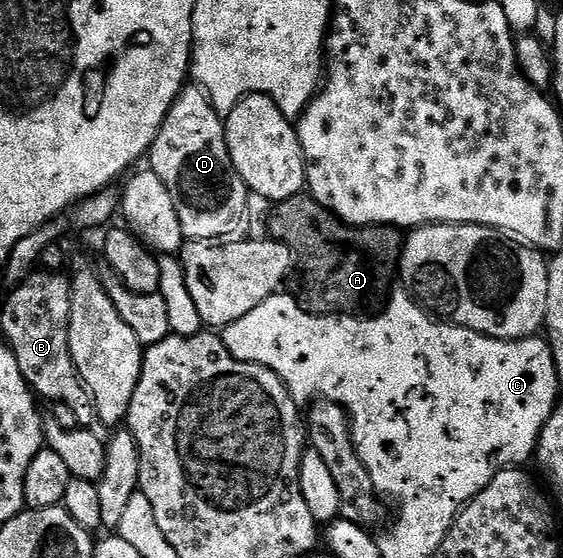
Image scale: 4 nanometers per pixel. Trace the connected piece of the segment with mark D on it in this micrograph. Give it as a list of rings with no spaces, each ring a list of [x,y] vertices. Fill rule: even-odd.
[[[184,85],[169,108],[149,151],[149,169],[161,178],[175,202],[184,239],[196,242],[223,240],[247,213],[249,191],[234,170],[226,147],[224,119],[213,108],[206,90]]]

